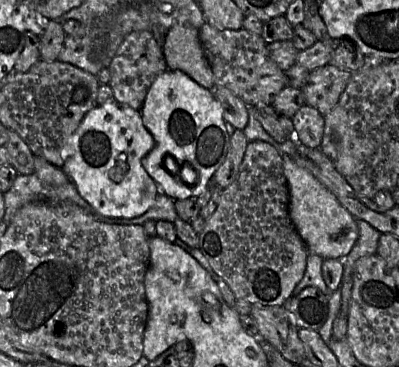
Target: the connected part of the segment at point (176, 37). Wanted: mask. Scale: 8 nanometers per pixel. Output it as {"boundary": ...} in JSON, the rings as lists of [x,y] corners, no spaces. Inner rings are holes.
{"boundary":[[[176,24],[167,32],[162,50],[168,69],[180,70],[206,89],[213,89],[214,75],[200,42],[199,30]]]}

